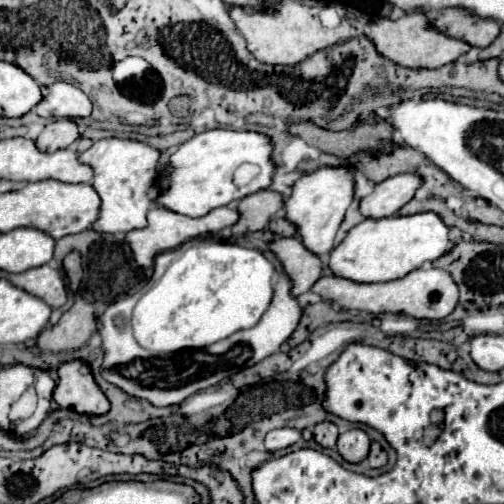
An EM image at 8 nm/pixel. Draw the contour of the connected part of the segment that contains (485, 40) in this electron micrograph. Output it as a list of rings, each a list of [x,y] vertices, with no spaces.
[[[447,8],[443,14],[431,20],[431,24],[449,36],[461,38],[479,48],[489,46],[501,32],[501,24],[497,20],[481,18],[465,8]]]

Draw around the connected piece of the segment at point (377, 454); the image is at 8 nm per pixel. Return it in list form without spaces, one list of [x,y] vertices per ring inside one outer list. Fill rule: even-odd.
[[[373,444],[371,450],[369,450],[367,460],[369,460],[371,468],[381,468],[381,466],[387,464],[387,454],[385,454],[385,450],[379,444]]]

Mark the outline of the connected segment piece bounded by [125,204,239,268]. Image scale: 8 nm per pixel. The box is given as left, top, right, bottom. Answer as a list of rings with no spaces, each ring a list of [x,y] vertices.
[[[155,204],[155,206],[149,208],[149,214],[147,214],[147,222],[149,222],[149,224],[147,224],[147,228],[127,232],[125,240],[129,242],[129,246],[131,246],[131,250],[133,250],[133,256],[135,256],[137,266],[141,266],[141,268],[151,268],[157,254],[167,252],[167,250],[173,250],[173,248],[185,244],[187,240],[191,240],[191,238],[195,238],[195,236],[205,236],[205,234],[219,232],[219,230],[223,230],[225,226],[233,226],[237,220],[239,220],[239,210],[237,210],[235,206],[215,208],[215,210],[211,210],[209,214],[201,216],[201,218],[189,218],[189,216],[183,216],[183,214],[171,212],[171,210],[163,208],[161,204]]]

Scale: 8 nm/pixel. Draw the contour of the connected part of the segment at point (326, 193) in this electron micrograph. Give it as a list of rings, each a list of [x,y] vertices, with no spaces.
[[[341,164],[341,166],[323,166],[309,174],[303,174],[293,184],[293,194],[285,202],[287,220],[291,220],[299,228],[299,236],[303,244],[317,256],[327,258],[327,254],[333,250],[337,228],[343,222],[345,210],[353,202],[355,196],[355,166],[353,164]]]

